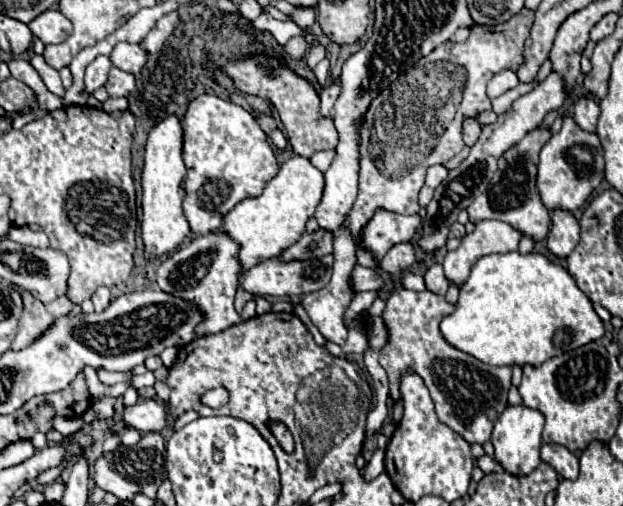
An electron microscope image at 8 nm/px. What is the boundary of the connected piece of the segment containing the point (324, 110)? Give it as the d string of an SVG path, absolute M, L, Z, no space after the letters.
M334 81L320 91L320 113L322 115L332 113L332 107L334 107L334 101L338 99L338 95L340 95L340 85Z

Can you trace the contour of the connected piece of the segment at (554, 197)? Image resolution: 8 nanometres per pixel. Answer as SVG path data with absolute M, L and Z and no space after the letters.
M564 117L562 129L550 137L540 151L538 163L538 191L544 205L552 211L556 207L566 211L580 209L592 191L604 179L604 151L596 133L582 131L572 117Z

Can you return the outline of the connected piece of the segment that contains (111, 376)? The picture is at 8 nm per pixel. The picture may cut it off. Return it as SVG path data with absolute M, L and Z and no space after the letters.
M100 369L98 371L100 375L100 381L102 383L106 383L106 385L114 385L114 383L126 383L126 381L130 381L134 375L132 373L110 373L110 371L104 371L104 369Z

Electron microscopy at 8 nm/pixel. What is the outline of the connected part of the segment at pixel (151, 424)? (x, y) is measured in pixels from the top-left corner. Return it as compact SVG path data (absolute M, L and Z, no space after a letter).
M138 401L136 405L124 407L124 423L138 429L140 433L160 431L166 423L166 409L158 401Z

